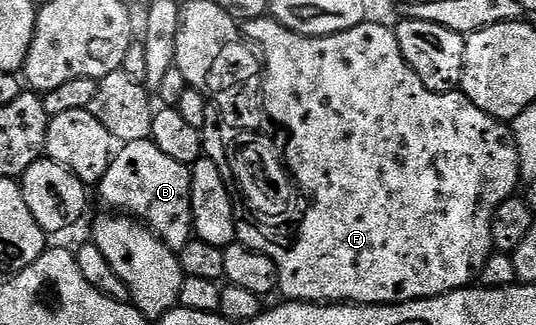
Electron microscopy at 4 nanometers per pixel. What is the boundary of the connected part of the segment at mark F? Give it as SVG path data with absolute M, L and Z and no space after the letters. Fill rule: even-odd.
M263 18L260 20L248 20L241 25L242 35L246 37L251 45L256 46L260 53L261 59L264 61L264 79L262 81L262 98L261 105L265 115L278 116L278 120L286 120L286 124L290 124L290 129L294 131L294 140L290 143L290 164L294 164L294 172L298 172L298 180L302 180L302 184L306 184L306 189L310 191L310 196L314 196L314 208L310 211L310 217L306 219L306 232L302 232L302 243L298 243L290 252L274 252L274 265L278 271L278 287L279 293L283 292L285 299L290 302L299 304L340 304L349 302L352 304L360 304L369 306L371 304L407 304L409 300L428 300L431 296L442 296L445 292L454 292L458 288L471 287L479 279L482 267L486 259L491 256L494 243L492 242L492 218L494 211L505 202L507 198L515 195L520 188L520 162L516 154L516 142L514 141L513 131L503 121L492 118L488 114L484 114L484 110L480 110L461 91L440 93L428 90L428 86L424 86L424 82L420 82L420 78L416 78L416 74L404 62L404 54L400 54L400 42L396 38L394 28L388 26L385 28L382 24L370 24L371 22L363 22L357 24L352 30L341 32L340 34L332 34L331 36L301 36L292 30L285 28L279 20L273 18Z

